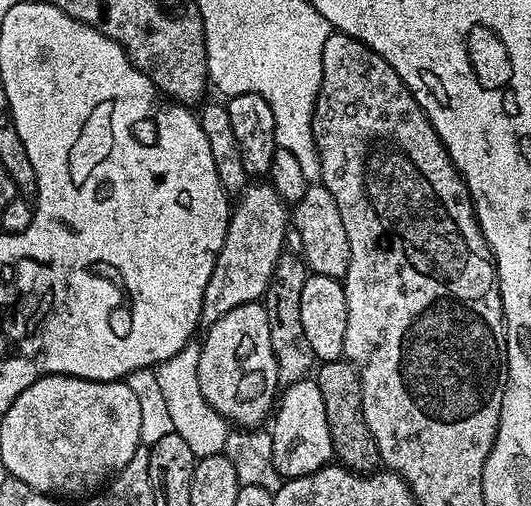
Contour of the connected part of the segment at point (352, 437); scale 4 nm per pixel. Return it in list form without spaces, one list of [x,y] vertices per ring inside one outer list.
[[[347,360],[321,362],[315,367],[314,379],[326,406],[335,461],[347,470],[375,471],[381,465],[380,453],[374,436],[370,436],[370,424],[366,424],[366,416],[362,412],[362,384],[355,366]]]

